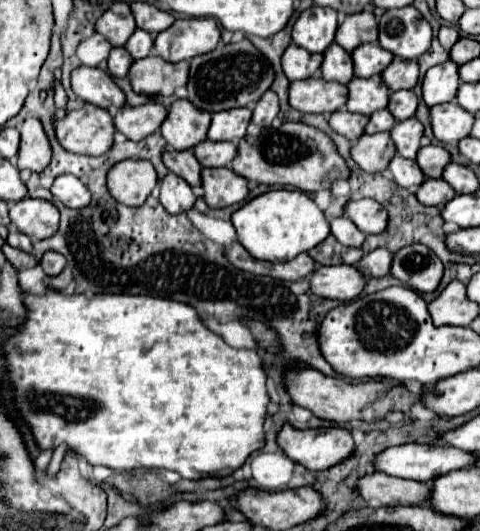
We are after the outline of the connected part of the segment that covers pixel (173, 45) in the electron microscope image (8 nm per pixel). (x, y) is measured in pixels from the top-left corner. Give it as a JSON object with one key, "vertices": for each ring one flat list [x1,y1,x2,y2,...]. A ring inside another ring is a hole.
{"vertices":[[210,18,176,20,168,30,156,34,154,50,168,62,192,60,204,52,212,52,220,40,220,30]]}

